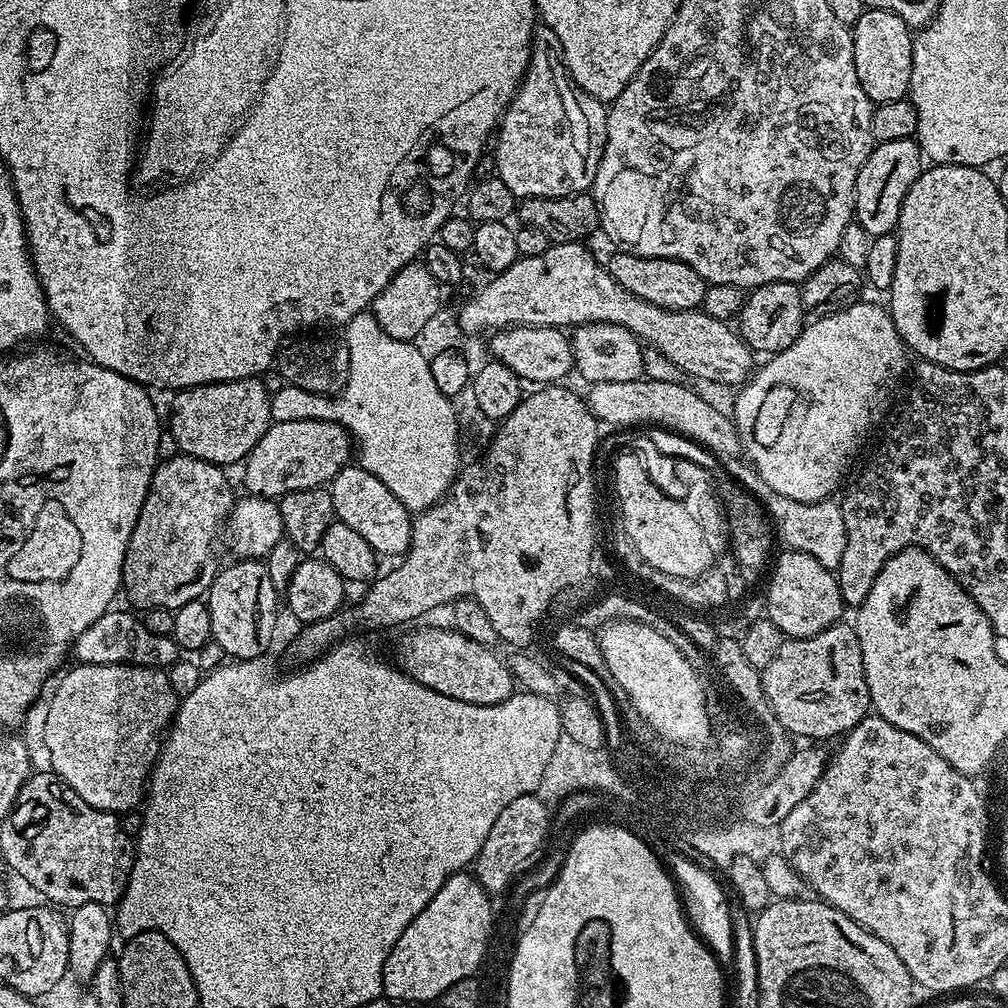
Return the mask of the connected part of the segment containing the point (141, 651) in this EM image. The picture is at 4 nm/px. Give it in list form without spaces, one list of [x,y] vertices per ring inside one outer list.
[[[111,609],[93,626],[84,630],[73,643],[73,655],[79,663],[94,665],[132,664],[167,669],[180,658],[180,649],[171,636],[154,634],[146,629],[141,617],[130,612]]]

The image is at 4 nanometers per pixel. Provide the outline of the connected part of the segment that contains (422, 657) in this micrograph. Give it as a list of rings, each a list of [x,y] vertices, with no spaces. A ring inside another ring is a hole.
[[[452,626],[447,628],[416,628],[400,644],[395,663],[401,672],[438,694],[458,698],[471,704],[501,704],[514,695],[512,672],[495,651],[472,641]]]

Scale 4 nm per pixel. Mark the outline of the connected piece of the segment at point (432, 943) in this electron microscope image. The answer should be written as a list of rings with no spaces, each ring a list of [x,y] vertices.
[[[450,877],[442,890],[430,898],[426,910],[422,910],[406,930],[402,930],[402,938],[394,942],[394,950],[390,950],[390,958],[386,958],[384,963],[384,996],[405,1005],[439,1001],[444,992],[454,986],[452,980],[460,980],[464,972],[472,972],[472,968],[476,968],[476,960],[480,960],[480,952],[484,952],[484,936],[488,936],[488,900],[484,900],[484,892],[472,884],[471,878]]]

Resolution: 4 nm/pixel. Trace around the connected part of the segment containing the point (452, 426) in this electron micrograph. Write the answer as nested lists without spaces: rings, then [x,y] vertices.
[[[371,311],[359,312],[354,318],[350,318],[348,324],[343,325],[342,339],[349,348],[350,368],[349,378],[344,389],[339,395],[319,396],[317,393],[310,393],[309,390],[296,388],[294,385],[285,383],[284,388],[278,389],[271,393],[272,397],[272,418],[275,422],[290,422],[291,420],[329,420],[335,424],[341,424],[354,438],[355,447],[358,449],[358,464],[374,474],[379,481],[383,483],[398,498],[402,505],[408,508],[412,514],[425,512],[427,508],[432,508],[434,502],[438,498],[442,498],[452,486],[453,480],[456,479],[457,472],[462,467],[462,438],[460,442],[460,428],[456,425],[456,408],[453,401],[446,394],[442,394],[442,390],[438,390],[438,385],[434,383],[434,377],[430,375],[430,366],[427,362],[420,364],[420,440],[416,440],[416,344],[399,340],[398,338],[390,338],[390,334],[386,334],[386,330],[382,330],[382,326],[378,326],[376,317]]]

